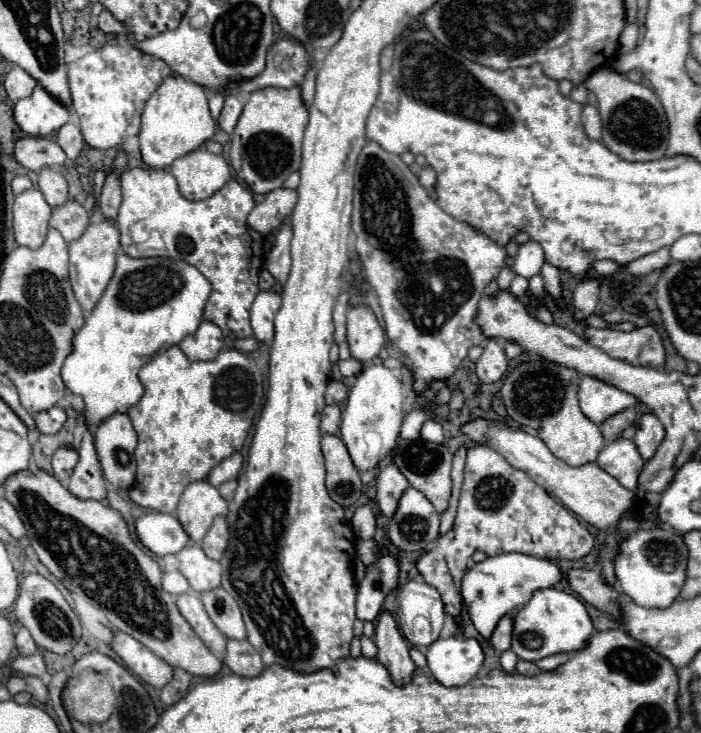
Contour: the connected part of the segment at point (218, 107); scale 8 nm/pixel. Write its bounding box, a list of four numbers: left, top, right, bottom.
[208,93,224,119]

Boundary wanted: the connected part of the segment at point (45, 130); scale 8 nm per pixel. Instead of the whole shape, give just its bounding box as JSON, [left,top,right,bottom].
[14,85,70,137]

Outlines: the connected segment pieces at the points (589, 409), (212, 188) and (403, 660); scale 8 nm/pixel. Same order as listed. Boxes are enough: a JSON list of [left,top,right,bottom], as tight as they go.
[[578,377,636,425],[170,147,230,201],[374,611,416,683]]

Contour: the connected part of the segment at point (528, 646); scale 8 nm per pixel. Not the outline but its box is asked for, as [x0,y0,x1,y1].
[512,587,594,661]

